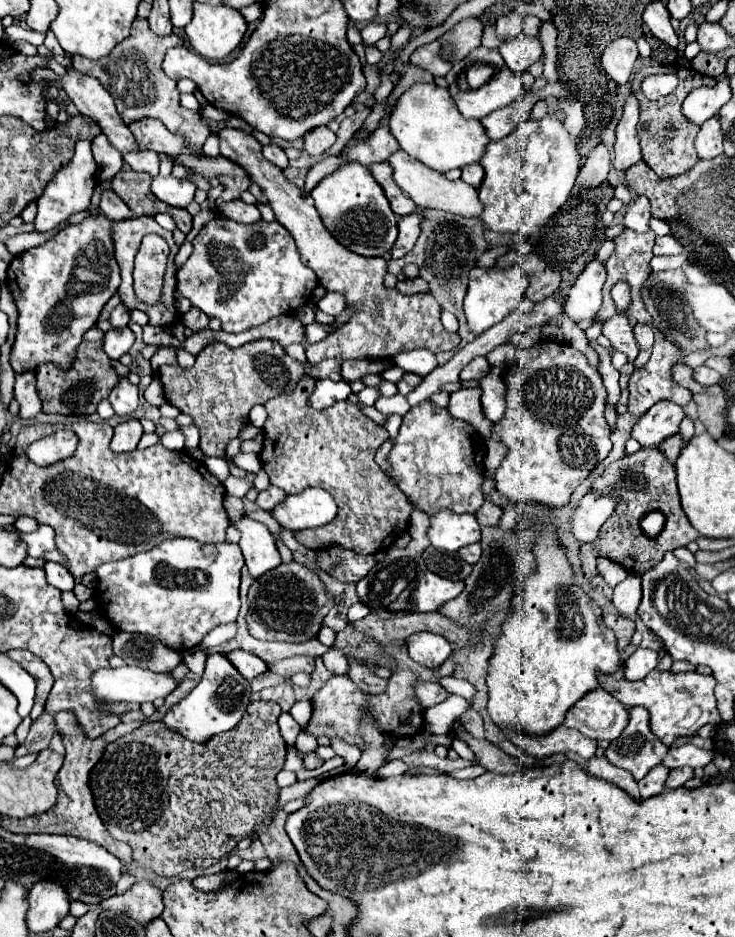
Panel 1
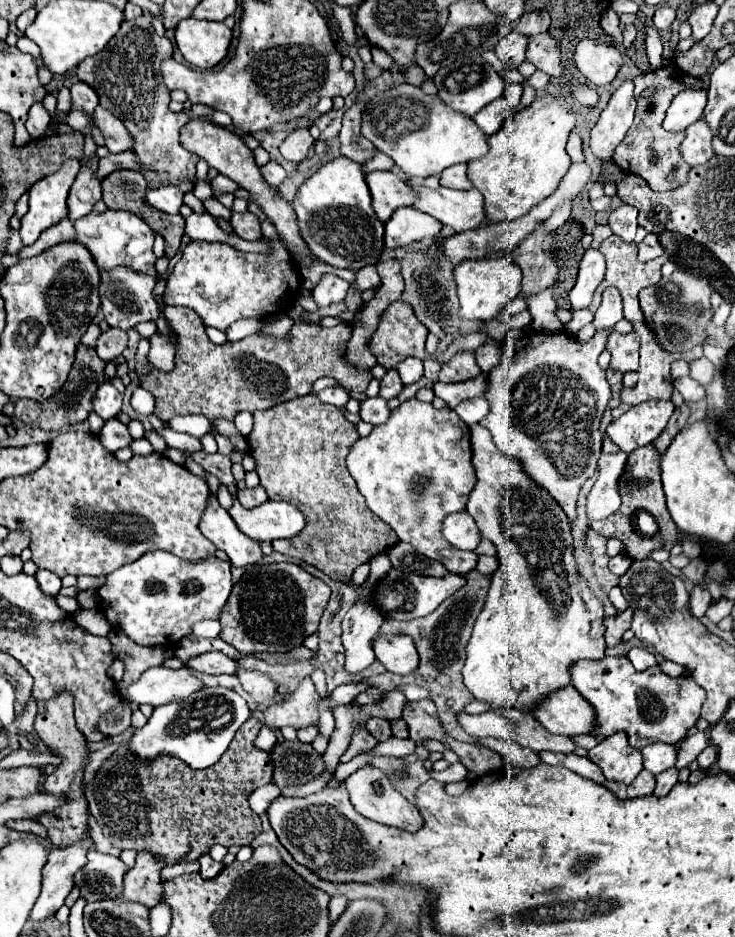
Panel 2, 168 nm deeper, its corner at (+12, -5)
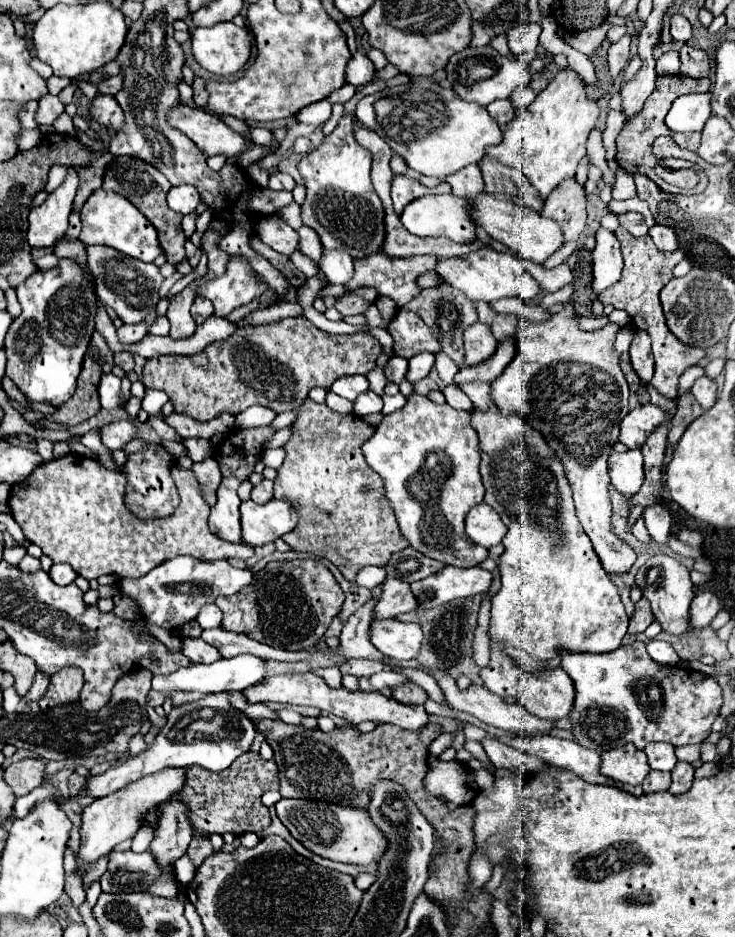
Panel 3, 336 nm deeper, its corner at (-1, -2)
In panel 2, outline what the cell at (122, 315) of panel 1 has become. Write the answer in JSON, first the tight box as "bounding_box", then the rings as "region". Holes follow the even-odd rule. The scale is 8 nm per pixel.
{"bounding_box":[99,266,159,330],"region":[[[117,266],[113,270],[101,270],[99,298],[101,298],[101,310],[105,314],[107,324],[113,328],[121,328],[121,330],[131,330],[139,322],[157,320],[159,308],[151,296],[155,282],[157,282],[157,278],[143,274],[143,272],[135,272],[125,266]]]}

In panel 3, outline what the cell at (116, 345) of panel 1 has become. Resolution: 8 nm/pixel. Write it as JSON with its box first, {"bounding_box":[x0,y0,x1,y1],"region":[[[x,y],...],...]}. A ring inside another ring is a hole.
{"bounding_box":[118,323,146,345],"region":[[[144,323],[122,325],[122,327],[118,329],[118,339],[120,339],[120,343],[124,343],[124,345],[138,343],[144,335],[146,335],[146,325],[144,325]]]}

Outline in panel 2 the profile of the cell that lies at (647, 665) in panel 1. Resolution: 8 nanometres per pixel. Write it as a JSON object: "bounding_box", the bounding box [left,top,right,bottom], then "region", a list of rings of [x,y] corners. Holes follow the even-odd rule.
{"bounding_box":[627,648,657,670],"region":[[[631,648],[627,658],[631,660],[631,664],[637,668],[637,670],[647,670],[651,666],[657,666],[657,658],[655,654],[651,654],[649,650],[645,648]]]}

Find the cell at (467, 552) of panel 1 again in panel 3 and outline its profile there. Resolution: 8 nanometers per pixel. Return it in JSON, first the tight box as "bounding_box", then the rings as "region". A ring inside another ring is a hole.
{"bounding_box":[362,395,488,567],"region":[[[410,395],[406,405],[384,417],[376,433],[362,445],[366,463],[384,481],[384,497],[390,503],[402,535],[424,555],[454,567],[476,567],[488,557],[488,549],[472,543],[464,535],[466,513],[484,501],[480,479],[480,439],[470,425],[470,411],[452,409],[448,403],[436,405],[424,395]]]}

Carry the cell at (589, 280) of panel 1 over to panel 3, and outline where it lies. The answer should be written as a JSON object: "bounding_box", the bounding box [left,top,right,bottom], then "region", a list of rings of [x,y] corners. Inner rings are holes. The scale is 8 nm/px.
{"bounding_box":[592,227,624,295],"region":[[[602,227],[596,231],[596,247],[592,251],[592,265],[594,265],[592,267],[592,273],[594,273],[592,291],[596,295],[612,287],[620,279],[620,273],[624,267],[620,243],[616,235]]]}

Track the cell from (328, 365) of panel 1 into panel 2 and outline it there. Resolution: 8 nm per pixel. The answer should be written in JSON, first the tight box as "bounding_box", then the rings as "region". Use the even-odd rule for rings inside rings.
{"bounding_box":[139,306,371,422],"region":[[[165,306],[163,314],[167,318],[167,324],[177,332],[179,336],[179,348],[175,354],[175,368],[171,372],[161,372],[157,368],[151,368],[145,376],[139,378],[139,386],[149,390],[155,396],[155,414],[167,422],[173,416],[185,416],[185,414],[203,414],[209,420],[215,418],[227,418],[233,420],[237,412],[241,410],[267,410],[273,408],[281,402],[305,396],[311,392],[311,386],[317,378],[335,378],[341,386],[353,392],[365,392],[369,382],[371,382],[371,370],[357,370],[351,366],[345,358],[345,352],[341,352],[341,346],[349,342],[351,338],[351,326],[349,324],[339,324],[335,328],[323,328],[317,324],[301,324],[295,322],[289,330],[287,340],[283,338],[273,338],[267,334],[251,334],[243,340],[237,342],[225,342],[223,346],[215,346],[207,334],[201,318],[193,314],[191,308],[181,308],[181,306]]]}

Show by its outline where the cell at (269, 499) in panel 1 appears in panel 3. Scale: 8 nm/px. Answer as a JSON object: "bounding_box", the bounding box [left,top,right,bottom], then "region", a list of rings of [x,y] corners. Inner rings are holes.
{"bounding_box":[252,479,272,505],"region":[[[264,479],[260,485],[256,485],[256,487],[252,489],[252,501],[264,505],[264,503],[268,503],[270,499],[272,499],[272,481]]]}

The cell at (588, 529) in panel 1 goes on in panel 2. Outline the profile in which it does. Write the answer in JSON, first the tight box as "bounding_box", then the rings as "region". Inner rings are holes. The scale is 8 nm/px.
{"bounding_box":[587,452,627,524],"region":[[[625,452],[603,454],[599,458],[599,480],[595,482],[587,498],[587,514],[591,524],[611,516],[621,506],[619,476],[625,470],[625,462],[627,462]]]}

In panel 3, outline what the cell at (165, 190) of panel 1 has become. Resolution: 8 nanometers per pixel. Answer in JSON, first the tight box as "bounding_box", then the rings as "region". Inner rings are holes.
{"bounding_box":[168,185,200,215],"region":[[[178,185],[168,191],[168,207],[176,213],[182,213],[182,215],[192,213],[198,201],[200,201],[200,193],[192,185]]]}

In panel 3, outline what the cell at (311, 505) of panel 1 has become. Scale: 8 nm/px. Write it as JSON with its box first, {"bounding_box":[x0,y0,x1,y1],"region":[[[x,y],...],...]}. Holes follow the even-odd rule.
{"bounding_box":[242,499,298,545],"region":[[[272,499],[266,505],[244,501],[242,513],[242,537],[248,545],[266,545],[282,535],[294,531],[298,523],[298,511],[288,501]]]}

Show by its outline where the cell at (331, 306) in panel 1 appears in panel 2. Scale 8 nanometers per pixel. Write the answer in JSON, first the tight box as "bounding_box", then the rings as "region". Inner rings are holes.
{"bounding_box":[313,274,349,308],"region":[[[323,274],[319,284],[313,288],[313,298],[319,304],[319,308],[325,308],[329,304],[341,302],[347,296],[349,282],[335,276],[335,274]]]}

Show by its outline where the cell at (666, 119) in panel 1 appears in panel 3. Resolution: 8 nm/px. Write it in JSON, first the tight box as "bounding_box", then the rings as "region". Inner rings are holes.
{"bounding_box":[616,75,710,193],"region":[[[662,75],[662,77],[658,77],[658,79],[656,79],[656,89],[654,89],[654,93],[648,97],[648,101],[646,101],[644,109],[640,111],[640,115],[638,115],[636,119],[628,121],[628,123],[622,127],[622,131],[620,131],[620,135],[618,135],[618,139],[616,139],[616,143],[618,143],[618,153],[616,153],[618,165],[620,165],[626,173],[630,173],[630,175],[640,173],[640,175],[650,177],[654,183],[658,183],[664,191],[670,191],[670,193],[694,193],[694,191],[682,191],[682,189],[672,187],[672,185],[668,185],[666,181],[658,179],[658,177],[656,177],[656,167],[658,167],[658,165],[668,167],[668,169],[692,167],[692,169],[698,169],[698,175],[700,175],[700,187],[698,187],[696,191],[702,191],[702,189],[706,187],[706,175],[704,175],[704,171],[702,171],[696,163],[692,163],[692,161],[658,161],[658,159],[652,155],[652,143],[654,143],[656,137],[660,137],[660,135],[670,135],[670,137],[674,137],[674,141],[676,141],[678,147],[688,149],[688,151],[698,151],[700,133],[674,133],[674,131],[670,131],[670,129],[666,127],[664,117],[666,117],[666,113],[670,111],[672,101],[678,99],[680,95],[686,95],[686,93],[706,93],[706,91],[710,91],[710,79],[690,79],[690,77],[682,77],[682,75]]]}

